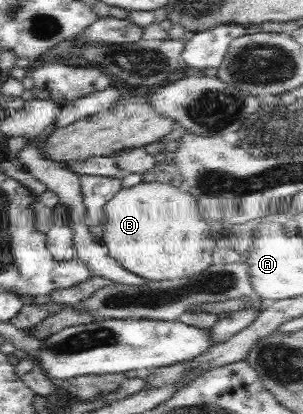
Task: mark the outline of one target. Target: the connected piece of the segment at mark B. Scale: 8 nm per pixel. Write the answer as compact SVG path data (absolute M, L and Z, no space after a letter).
M160 181L145 182L122 187L104 208L101 224L100 243L106 254L113 258L124 270L148 281L163 281L190 277L207 269L211 264L212 248L215 241L210 235L210 225L200 217L196 199L182 187Z

